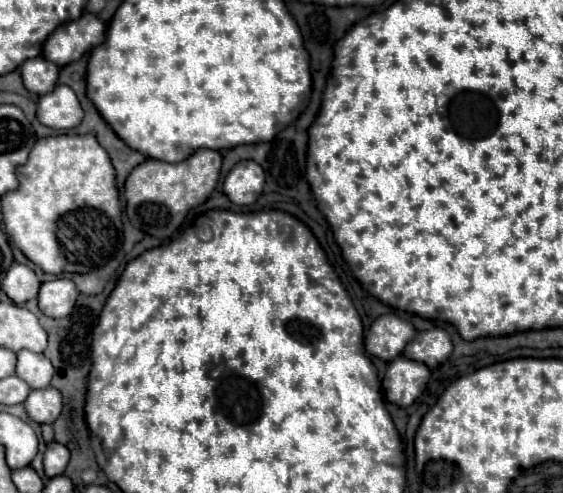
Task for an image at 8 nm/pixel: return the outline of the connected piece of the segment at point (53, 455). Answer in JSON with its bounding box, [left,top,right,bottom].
[44,441,70,477]

